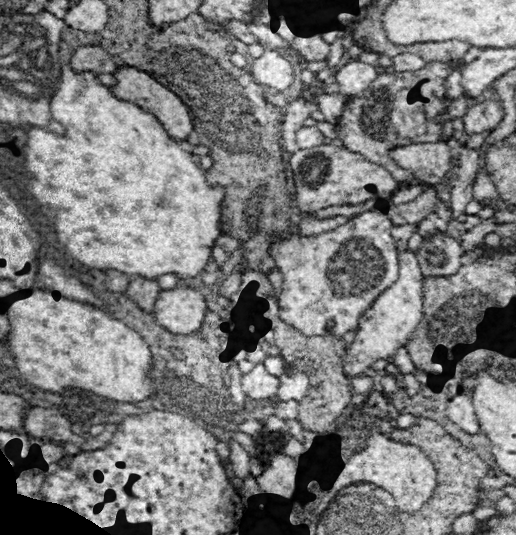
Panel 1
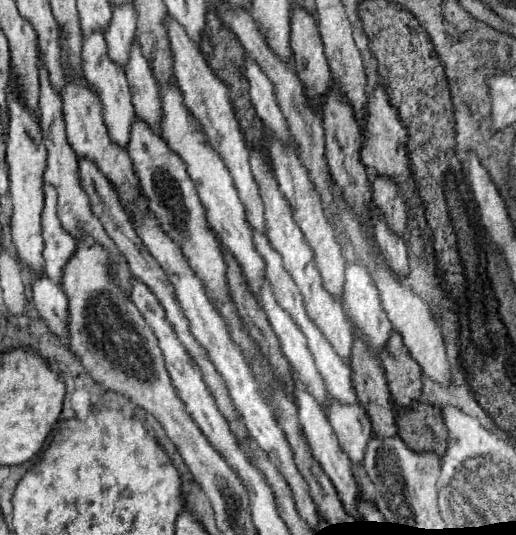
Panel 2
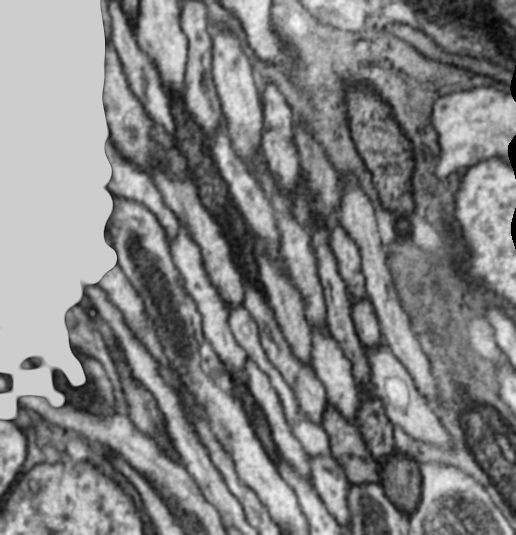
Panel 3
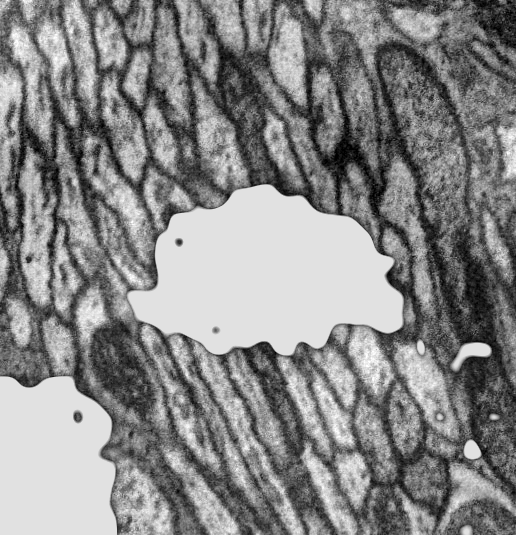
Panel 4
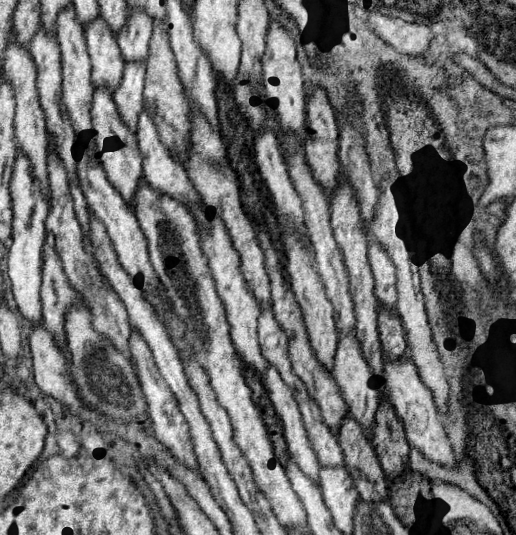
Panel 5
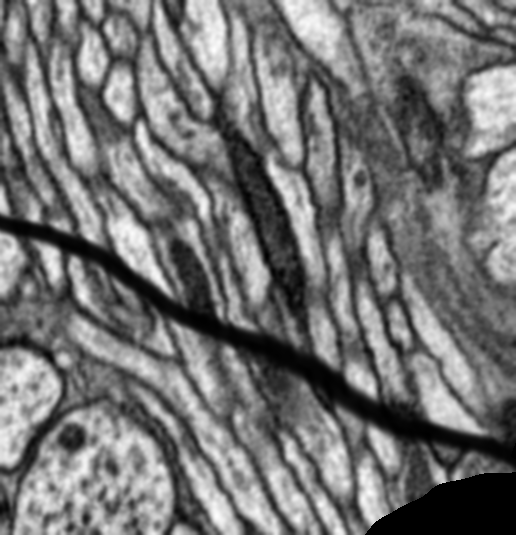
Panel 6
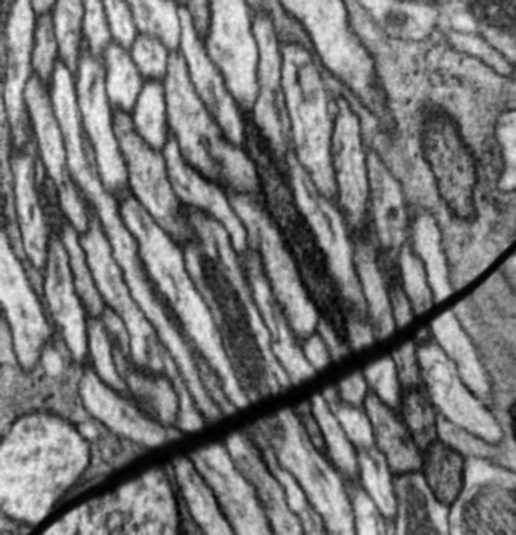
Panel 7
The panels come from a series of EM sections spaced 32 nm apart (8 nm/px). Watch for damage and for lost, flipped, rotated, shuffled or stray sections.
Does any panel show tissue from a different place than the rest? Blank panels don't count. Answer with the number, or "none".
1

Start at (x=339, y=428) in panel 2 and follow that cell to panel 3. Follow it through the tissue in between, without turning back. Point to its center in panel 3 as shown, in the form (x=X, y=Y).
(x=328, y=478)

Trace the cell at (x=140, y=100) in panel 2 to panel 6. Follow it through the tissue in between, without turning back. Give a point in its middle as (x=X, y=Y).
(x=173, y=176)

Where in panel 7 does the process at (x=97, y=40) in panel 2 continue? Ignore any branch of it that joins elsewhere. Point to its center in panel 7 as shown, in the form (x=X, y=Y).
(x=148, y=168)

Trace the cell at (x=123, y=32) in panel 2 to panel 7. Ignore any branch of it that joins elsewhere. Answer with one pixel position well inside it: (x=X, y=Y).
(x=149, y=115)

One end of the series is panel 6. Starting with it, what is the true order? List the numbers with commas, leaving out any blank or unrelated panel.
6, 7, 3, 5, 4, 2

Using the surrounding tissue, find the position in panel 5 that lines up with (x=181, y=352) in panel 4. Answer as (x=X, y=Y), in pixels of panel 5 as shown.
(x=167, y=361)

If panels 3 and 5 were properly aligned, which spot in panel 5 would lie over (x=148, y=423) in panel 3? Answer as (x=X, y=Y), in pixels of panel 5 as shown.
(x=168, y=423)

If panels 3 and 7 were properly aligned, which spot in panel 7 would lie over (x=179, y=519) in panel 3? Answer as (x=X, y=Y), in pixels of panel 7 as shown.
(x=213, y=491)

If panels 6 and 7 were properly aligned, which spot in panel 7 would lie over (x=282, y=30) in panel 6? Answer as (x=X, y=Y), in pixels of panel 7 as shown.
(x=312, y=59)

